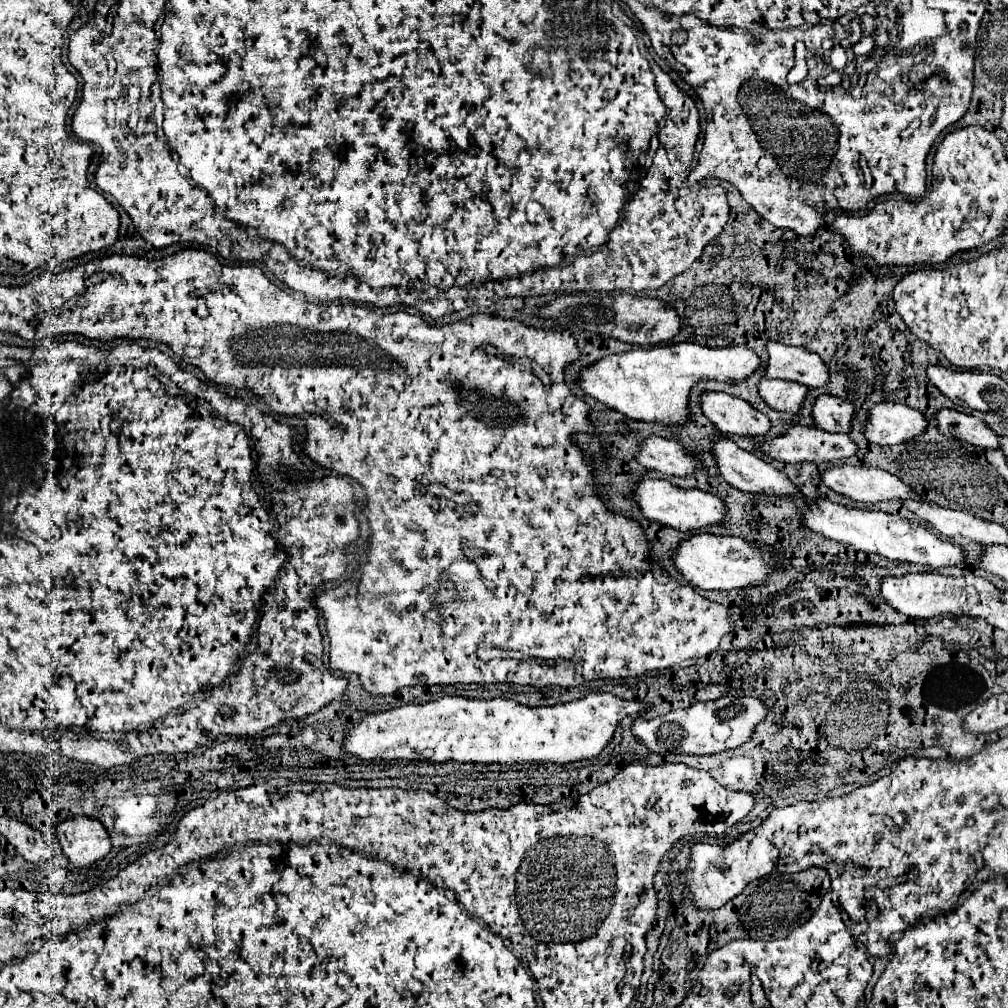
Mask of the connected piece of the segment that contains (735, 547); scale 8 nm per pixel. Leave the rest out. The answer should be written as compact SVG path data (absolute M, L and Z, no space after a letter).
M698 533L690 539L680 541L680 545L672 555L672 561L680 571L680 575L694 587L732 591L732 589L764 583L768 571L776 565L772 551L774 549L770 545L762 547L760 543L748 543L740 537L720 537L710 533Z

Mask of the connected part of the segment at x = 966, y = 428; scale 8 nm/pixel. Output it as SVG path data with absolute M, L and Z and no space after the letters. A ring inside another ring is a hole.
M942 407L936 413L936 423L938 423L938 431L946 437L954 437L960 441L968 441L976 447L982 449L996 449L998 447L998 435L980 419Z

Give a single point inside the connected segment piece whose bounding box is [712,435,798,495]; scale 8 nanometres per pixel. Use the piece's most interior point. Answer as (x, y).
(742, 469)

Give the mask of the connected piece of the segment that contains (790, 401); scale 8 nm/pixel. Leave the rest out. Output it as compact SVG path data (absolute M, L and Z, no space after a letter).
M760 379L758 383L760 397L776 411L798 413L808 387L800 387L800 383L784 383L778 379Z

